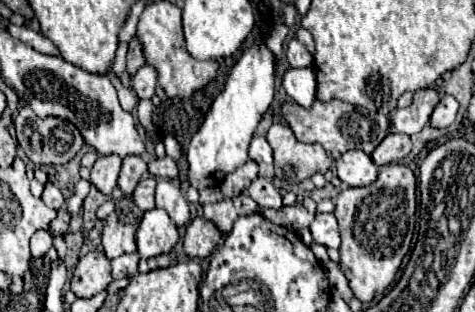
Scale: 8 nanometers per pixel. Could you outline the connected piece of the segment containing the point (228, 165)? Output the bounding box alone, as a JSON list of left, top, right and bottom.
[187,42,275,190]

